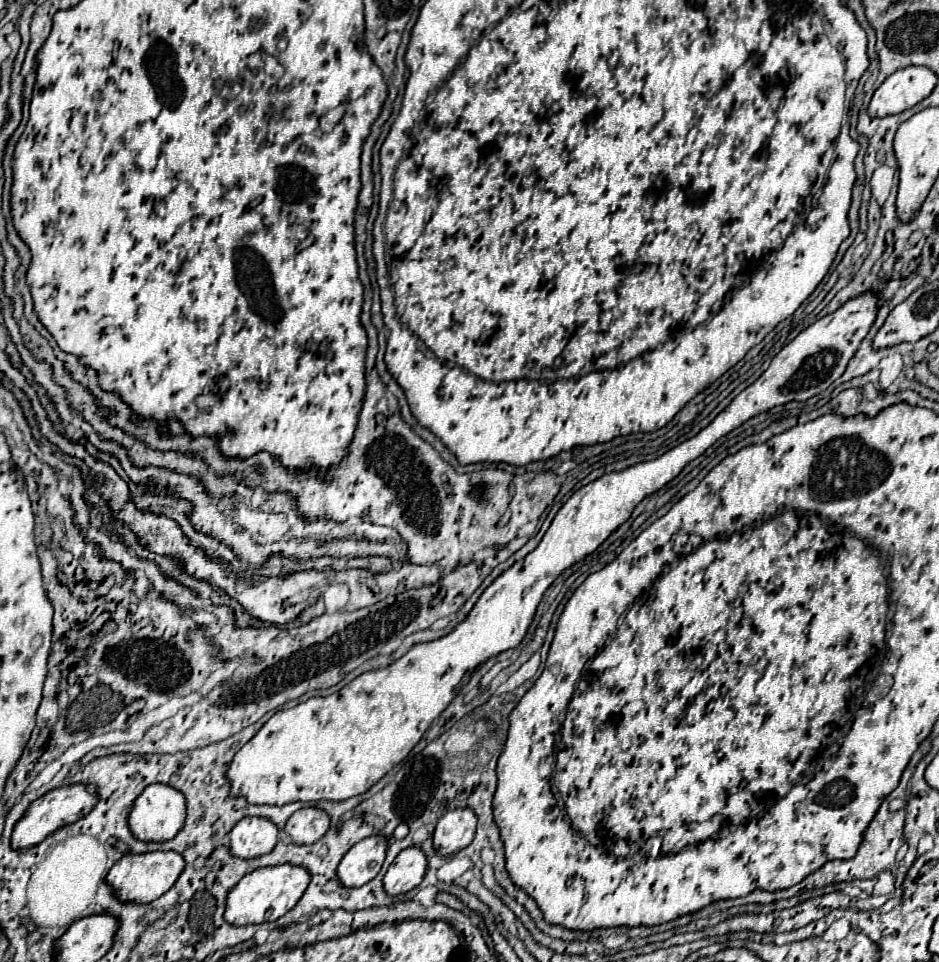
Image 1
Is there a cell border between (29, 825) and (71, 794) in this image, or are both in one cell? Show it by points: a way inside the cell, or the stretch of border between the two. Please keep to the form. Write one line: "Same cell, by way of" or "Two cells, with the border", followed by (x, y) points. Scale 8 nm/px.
Same cell, by way of (36, 826), (68, 804)

